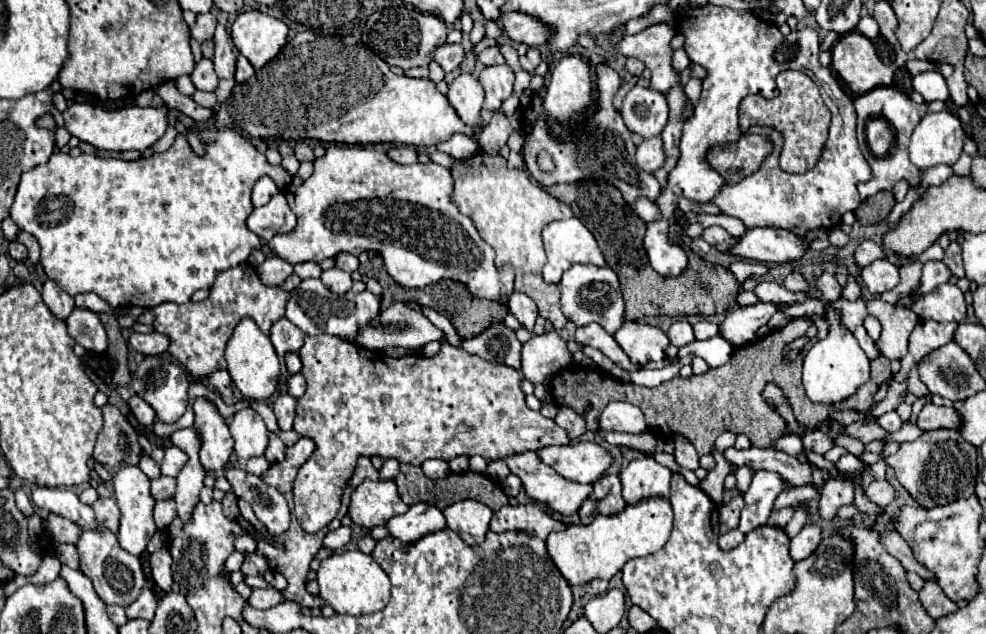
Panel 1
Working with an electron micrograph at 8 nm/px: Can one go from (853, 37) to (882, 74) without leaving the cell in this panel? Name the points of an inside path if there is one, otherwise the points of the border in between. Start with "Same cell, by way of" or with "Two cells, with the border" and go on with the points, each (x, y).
Same cell, by way of (868, 56)

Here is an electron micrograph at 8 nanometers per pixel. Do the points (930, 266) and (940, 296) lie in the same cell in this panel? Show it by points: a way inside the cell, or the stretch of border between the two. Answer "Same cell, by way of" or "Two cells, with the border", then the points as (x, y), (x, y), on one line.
Two cells, with the border (918, 296), (924, 295), (925, 293), (929, 293), (929, 291), (932, 291), (933, 289), (935, 289), (935, 287), (938, 287), (943, 283), (953, 281)

